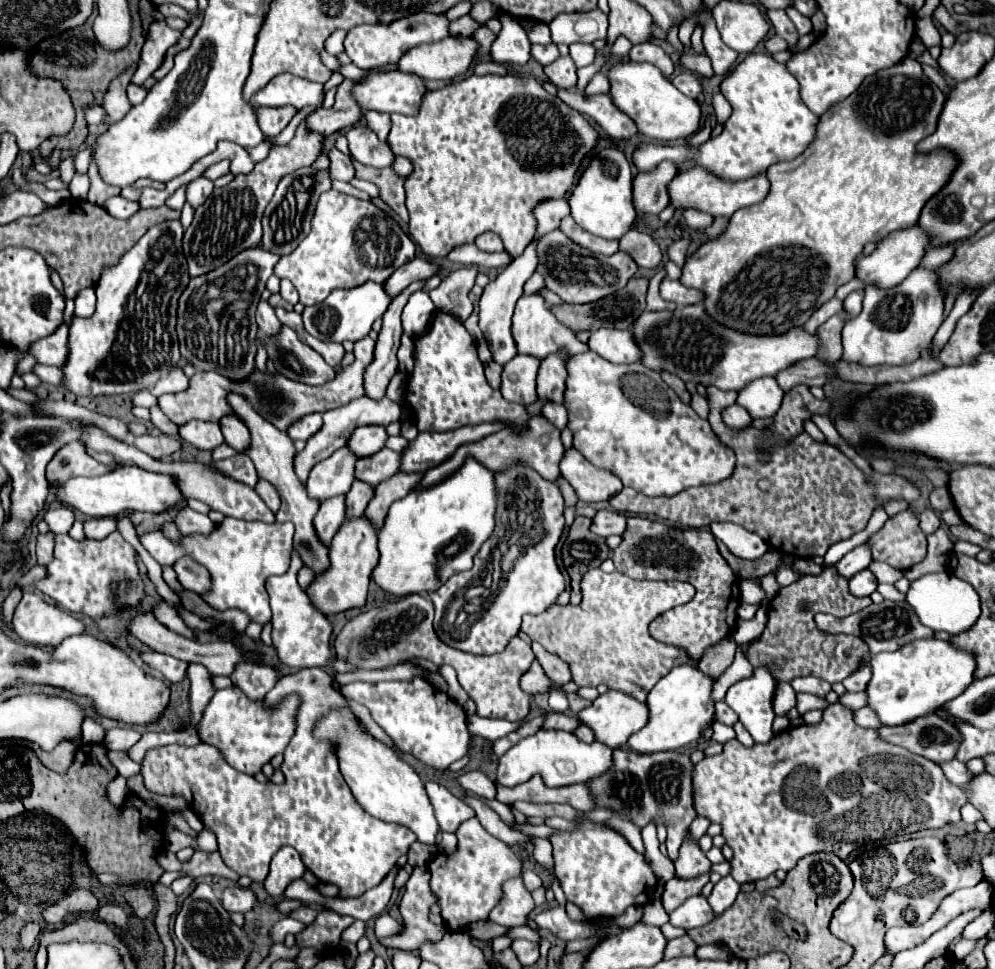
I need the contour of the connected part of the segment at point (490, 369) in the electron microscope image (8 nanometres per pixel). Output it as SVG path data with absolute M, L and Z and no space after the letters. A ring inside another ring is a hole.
M489 362L489 364L485 364L485 376L487 376L487 382L495 388L495 390L499 390L499 386L501 386L501 372L503 372L503 366L501 364L497 364L497 362Z

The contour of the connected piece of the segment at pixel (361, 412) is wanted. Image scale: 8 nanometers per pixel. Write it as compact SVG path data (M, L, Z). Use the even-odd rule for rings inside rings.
M361 396L353 402L349 402L347 406L325 412L323 414L323 428L315 436L311 436L307 440L307 448L295 456L295 474L297 476L309 476L309 470L317 462L329 458L337 448L347 444L347 440L349 440L349 436L353 434L355 428L367 426L367 424L385 424L387 426L387 424L399 420L399 416L401 416L401 406L393 400L389 400L387 396L383 396L381 400L369 400L369 396Z

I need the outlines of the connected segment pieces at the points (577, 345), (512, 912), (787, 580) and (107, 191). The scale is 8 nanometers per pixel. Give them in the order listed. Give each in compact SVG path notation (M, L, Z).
M529 294L529 296L521 296L515 308L515 316L513 316L513 338L517 342L517 350L519 354L533 354L537 358L545 358L547 354L553 354L561 348L567 348L567 352L571 356L587 352L589 346L585 342L581 342L575 332L569 332L569 328L565 328L549 310L549 306L545 304L545 298L541 294Z
M521 878L507 880L503 884L503 892L505 892L505 896L503 896L501 904L497 904L491 910L489 920L495 924L501 924L501 926L507 926L507 928L525 926L531 910L535 908L535 902L533 902L531 894L527 892L527 888L523 886Z
M789 564L789 566L783 566L783 568L777 572L777 582L779 582L781 586L789 586L789 584L797 582L801 576L803 576L803 574L799 574L799 572L793 568L793 564Z
M91 164L87 174L89 174L89 178L91 178L89 200L91 200L93 204L99 204L99 206L103 206L103 202L105 202L107 198L111 198L111 196L119 196L121 188L117 188L117 186L111 186L111 184L105 184L105 182L101 180L101 174L97 172L97 164Z

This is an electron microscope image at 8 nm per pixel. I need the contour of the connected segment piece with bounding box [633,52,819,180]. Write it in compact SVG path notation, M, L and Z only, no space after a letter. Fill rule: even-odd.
M749 54L729 76L721 82L721 94L729 100L733 112L723 124L723 132L709 138L701 148L693 150L689 146L661 146L661 144L641 144L633 162L641 172L653 170L663 160L673 160L681 166L683 160L695 158L697 166L705 166L725 180L745 180L769 166L791 160L805 152L805 148L815 140L819 116L809 112L799 94L797 78L787 70L785 64L773 60L771 54Z

